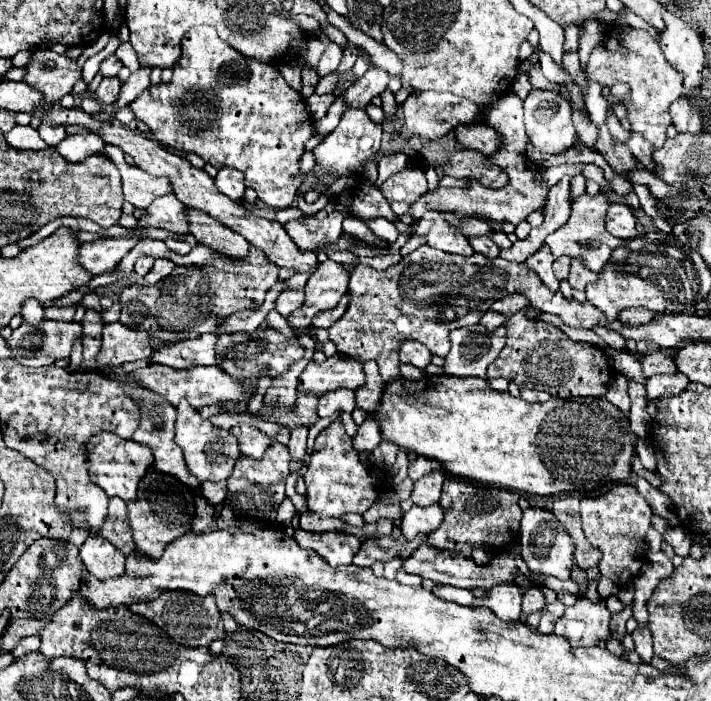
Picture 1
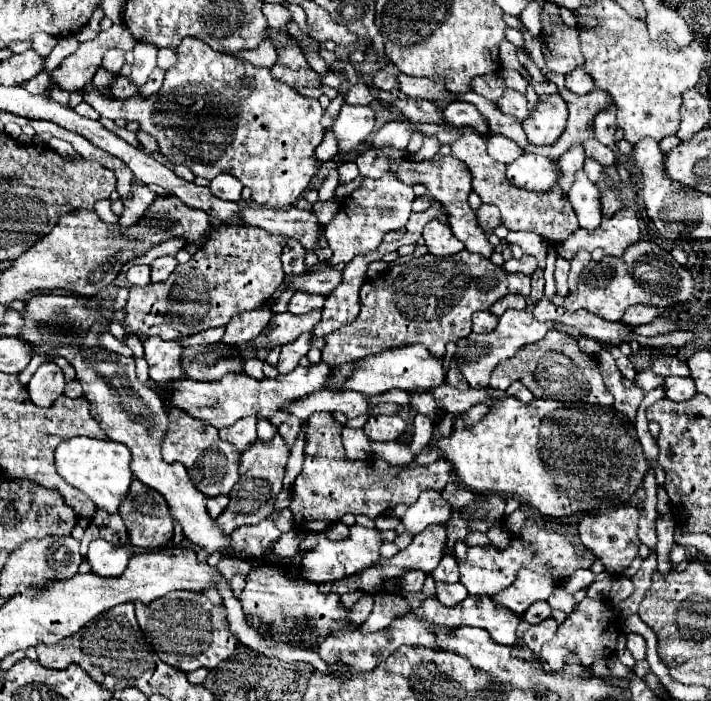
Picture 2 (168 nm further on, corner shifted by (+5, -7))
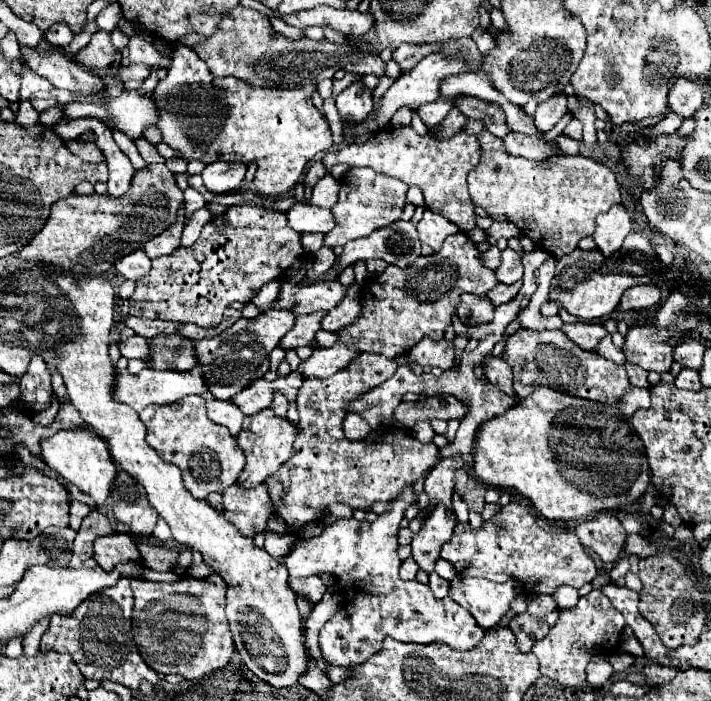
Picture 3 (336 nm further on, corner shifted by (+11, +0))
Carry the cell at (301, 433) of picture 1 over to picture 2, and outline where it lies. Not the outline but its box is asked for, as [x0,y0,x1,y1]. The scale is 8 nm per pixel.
[278,416,300,446]

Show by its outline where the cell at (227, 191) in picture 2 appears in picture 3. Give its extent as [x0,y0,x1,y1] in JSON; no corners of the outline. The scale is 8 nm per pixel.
[202,161,246,195]

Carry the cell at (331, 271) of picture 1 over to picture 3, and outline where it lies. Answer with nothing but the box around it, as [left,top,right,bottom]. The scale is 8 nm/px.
[196,309,296,389]

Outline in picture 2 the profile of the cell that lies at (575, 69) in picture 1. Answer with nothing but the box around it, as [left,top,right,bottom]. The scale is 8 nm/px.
[538,12,584,74]

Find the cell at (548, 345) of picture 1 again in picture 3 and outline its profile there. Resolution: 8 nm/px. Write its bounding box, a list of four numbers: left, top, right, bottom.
[500,329,630,403]

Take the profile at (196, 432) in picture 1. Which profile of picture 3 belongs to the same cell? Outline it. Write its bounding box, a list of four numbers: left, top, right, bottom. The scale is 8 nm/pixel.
[140,395,244,499]

